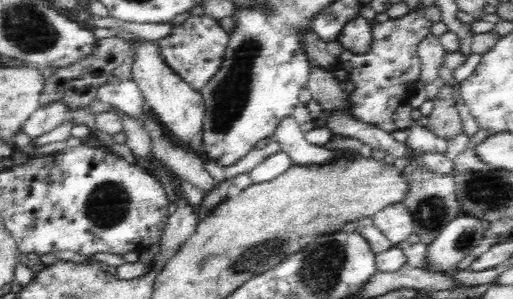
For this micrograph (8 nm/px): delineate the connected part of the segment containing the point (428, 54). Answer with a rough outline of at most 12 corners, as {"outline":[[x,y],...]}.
{"outline":[[429,34],[418,44],[419,80],[439,83],[446,55],[439,37]]}

